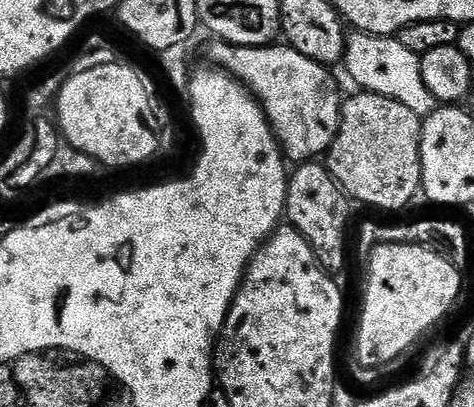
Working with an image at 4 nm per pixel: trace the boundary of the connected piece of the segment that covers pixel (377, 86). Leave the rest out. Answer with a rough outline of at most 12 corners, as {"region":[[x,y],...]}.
{"region":[[351,32],[345,65],[359,90],[434,112],[419,54],[397,36]]}

